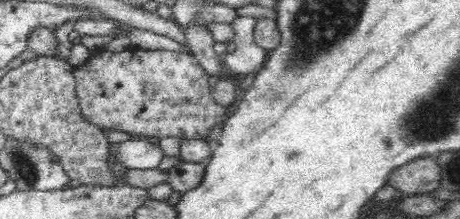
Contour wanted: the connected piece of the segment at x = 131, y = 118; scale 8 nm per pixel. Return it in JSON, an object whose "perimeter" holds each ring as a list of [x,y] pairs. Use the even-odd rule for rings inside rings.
{"perimeter":[[[126,48],[122,52],[95,51],[90,59],[77,66],[75,74],[77,107],[81,119],[96,124],[100,130],[121,130],[135,136],[154,138],[203,139],[220,123],[227,107],[216,104],[209,87],[208,74],[191,52]]]}

